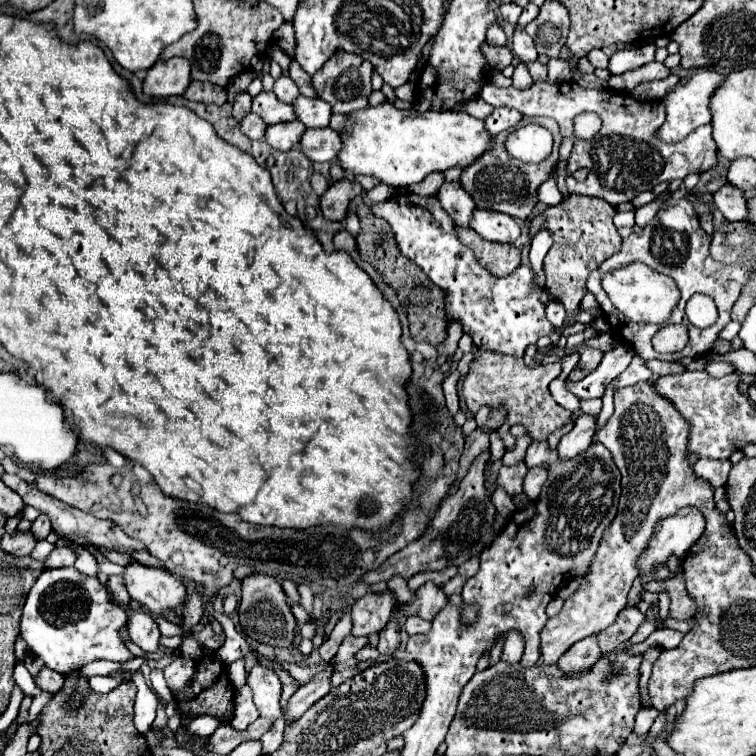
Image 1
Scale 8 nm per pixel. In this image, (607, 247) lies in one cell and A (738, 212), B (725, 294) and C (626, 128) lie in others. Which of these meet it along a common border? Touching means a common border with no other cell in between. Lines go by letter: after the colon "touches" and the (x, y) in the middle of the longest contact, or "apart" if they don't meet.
A: apart
B: touches (601, 264)
C: touches (595, 197)

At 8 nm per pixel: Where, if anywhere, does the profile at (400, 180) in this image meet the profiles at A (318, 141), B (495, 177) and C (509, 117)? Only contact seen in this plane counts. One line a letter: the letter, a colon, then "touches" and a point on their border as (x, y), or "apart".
A: touches (341, 146)
B: touches (481, 155)
C: touches (487, 130)

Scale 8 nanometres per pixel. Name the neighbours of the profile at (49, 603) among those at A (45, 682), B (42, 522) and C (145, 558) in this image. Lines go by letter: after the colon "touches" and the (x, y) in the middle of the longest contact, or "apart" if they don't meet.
A: touches (54, 670)
B: apart
C: apart

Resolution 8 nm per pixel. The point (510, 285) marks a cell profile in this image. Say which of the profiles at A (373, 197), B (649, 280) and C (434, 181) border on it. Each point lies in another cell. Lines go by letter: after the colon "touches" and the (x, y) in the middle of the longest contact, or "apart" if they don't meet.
A: touches (385, 200)
B: apart
C: touches (421, 195)

